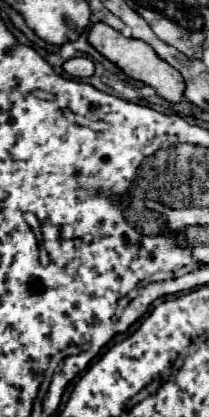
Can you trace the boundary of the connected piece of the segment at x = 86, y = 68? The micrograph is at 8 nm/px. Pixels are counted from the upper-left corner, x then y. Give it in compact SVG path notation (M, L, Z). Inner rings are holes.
M74 57L74 59L68 59L62 69L70 75L70 77L76 77L76 79L88 79L92 73L94 73L94 63L88 59L88 57Z

